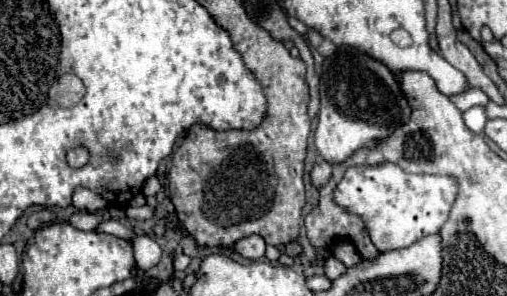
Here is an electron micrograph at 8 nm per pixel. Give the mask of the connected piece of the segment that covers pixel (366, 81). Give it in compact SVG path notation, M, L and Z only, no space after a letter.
M339 47L325 59L319 93L321 113L315 131L315 147L331 165L343 163L357 149L375 149L411 115L411 105L401 91L399 79L383 63L353 47Z

